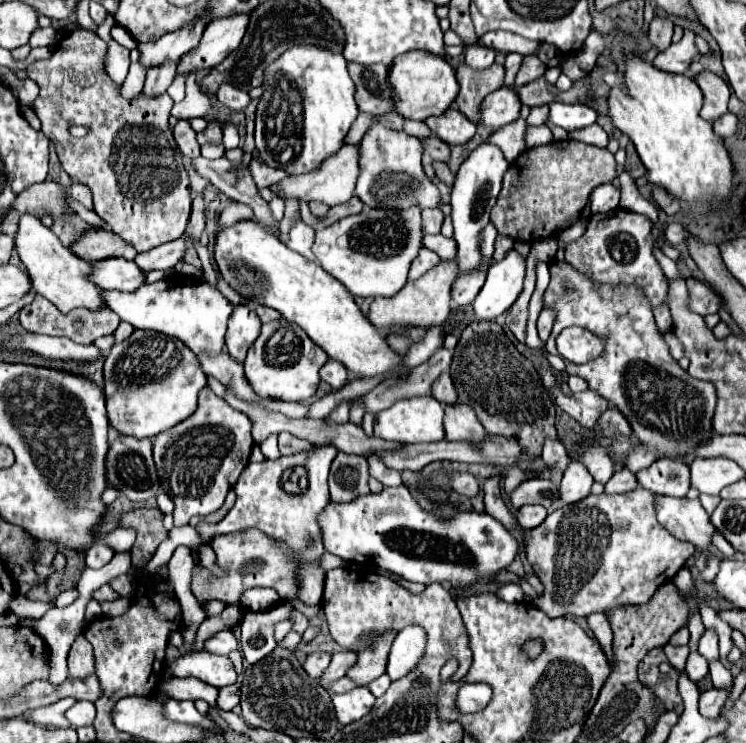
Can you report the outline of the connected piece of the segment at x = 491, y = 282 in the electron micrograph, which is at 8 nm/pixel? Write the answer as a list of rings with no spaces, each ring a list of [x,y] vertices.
[[[510,249],[500,261],[492,261],[486,273],[486,283],[472,303],[474,315],[484,321],[492,321],[516,301],[522,291],[526,275],[526,259]]]

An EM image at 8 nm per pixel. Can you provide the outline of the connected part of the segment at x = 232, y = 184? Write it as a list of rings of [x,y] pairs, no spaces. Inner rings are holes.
[[[244,153],[240,163],[234,163],[226,157],[204,159],[200,155],[200,157],[192,159],[192,167],[200,177],[204,177],[208,183],[212,183],[226,197],[250,205],[254,209],[256,219],[262,225],[266,225],[272,233],[280,235],[278,221],[272,217],[268,203],[258,195],[258,188],[250,173],[250,161],[252,161],[250,153]]]

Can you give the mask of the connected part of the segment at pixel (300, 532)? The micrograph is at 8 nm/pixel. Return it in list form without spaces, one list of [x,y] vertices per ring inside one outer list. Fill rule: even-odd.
[[[314,445],[312,451],[300,451],[288,457],[280,457],[276,461],[262,461],[262,463],[248,463],[246,469],[242,471],[238,483],[234,485],[234,491],[238,495],[236,505],[230,509],[230,513],[216,525],[200,521],[196,531],[200,535],[200,541],[210,545],[214,541],[214,537],[218,535],[226,535],[226,533],[234,533],[234,531],[242,531],[246,527],[256,527],[262,529],[266,535],[270,535],[272,539],[278,539],[282,543],[286,543],[292,551],[294,551],[294,561],[300,567],[300,593],[298,599],[304,601],[306,605],[318,605],[322,599],[322,587],[324,587],[324,571],[318,563],[318,559],[324,553],[322,547],[322,533],[318,533],[318,523],[314,523],[314,519],[318,517],[318,511],[330,501],[330,493],[328,493],[328,471],[330,471],[330,463],[336,457],[338,449],[334,445]]]

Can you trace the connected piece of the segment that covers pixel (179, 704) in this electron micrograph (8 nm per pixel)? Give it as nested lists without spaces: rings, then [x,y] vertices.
[[[168,699],[164,715],[170,721],[178,721],[178,723],[188,723],[188,725],[202,725],[208,727],[210,721],[198,713],[198,709],[194,707],[192,701],[176,701],[176,699]]]

